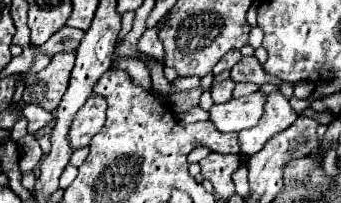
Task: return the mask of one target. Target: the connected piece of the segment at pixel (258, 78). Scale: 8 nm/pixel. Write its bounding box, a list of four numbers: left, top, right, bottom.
[231,56,283,86]

